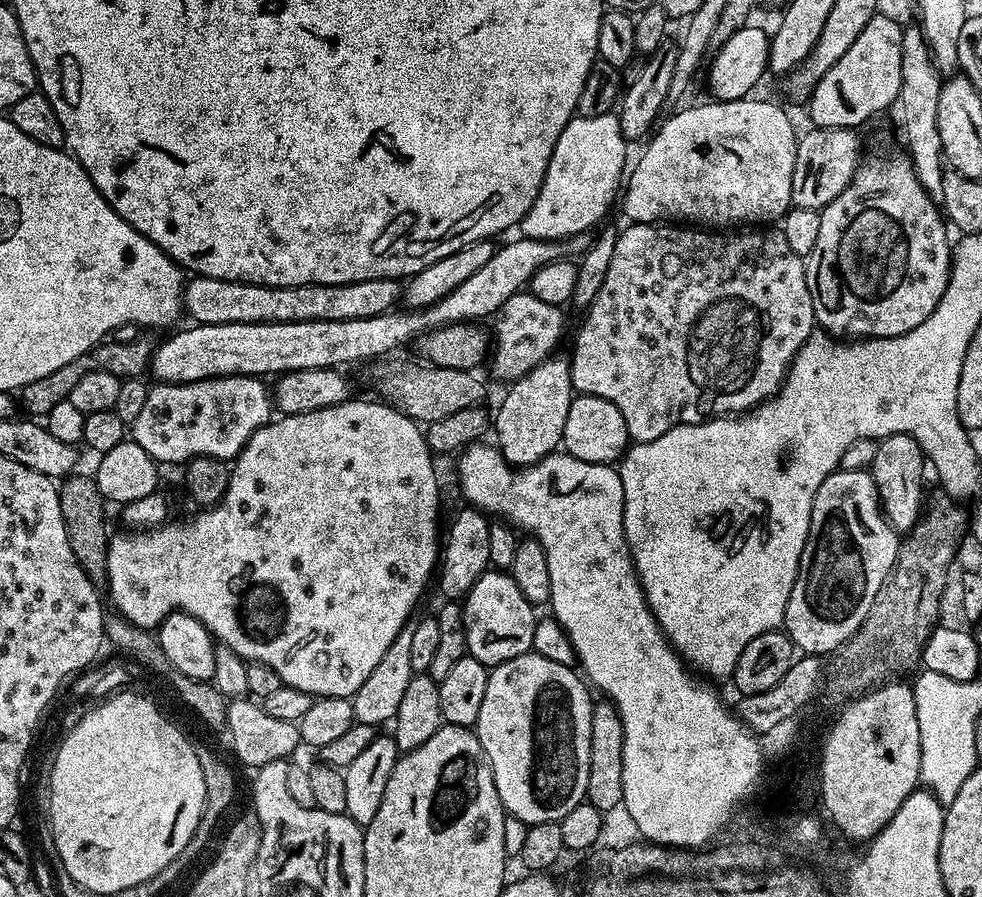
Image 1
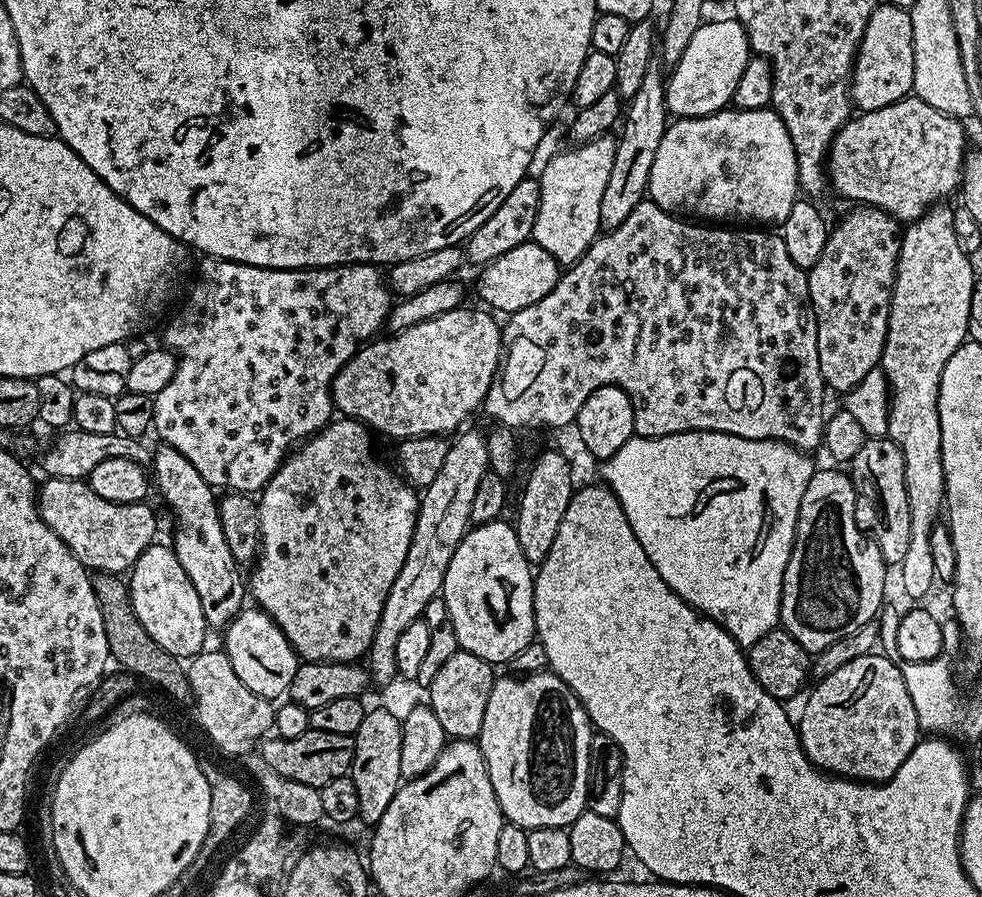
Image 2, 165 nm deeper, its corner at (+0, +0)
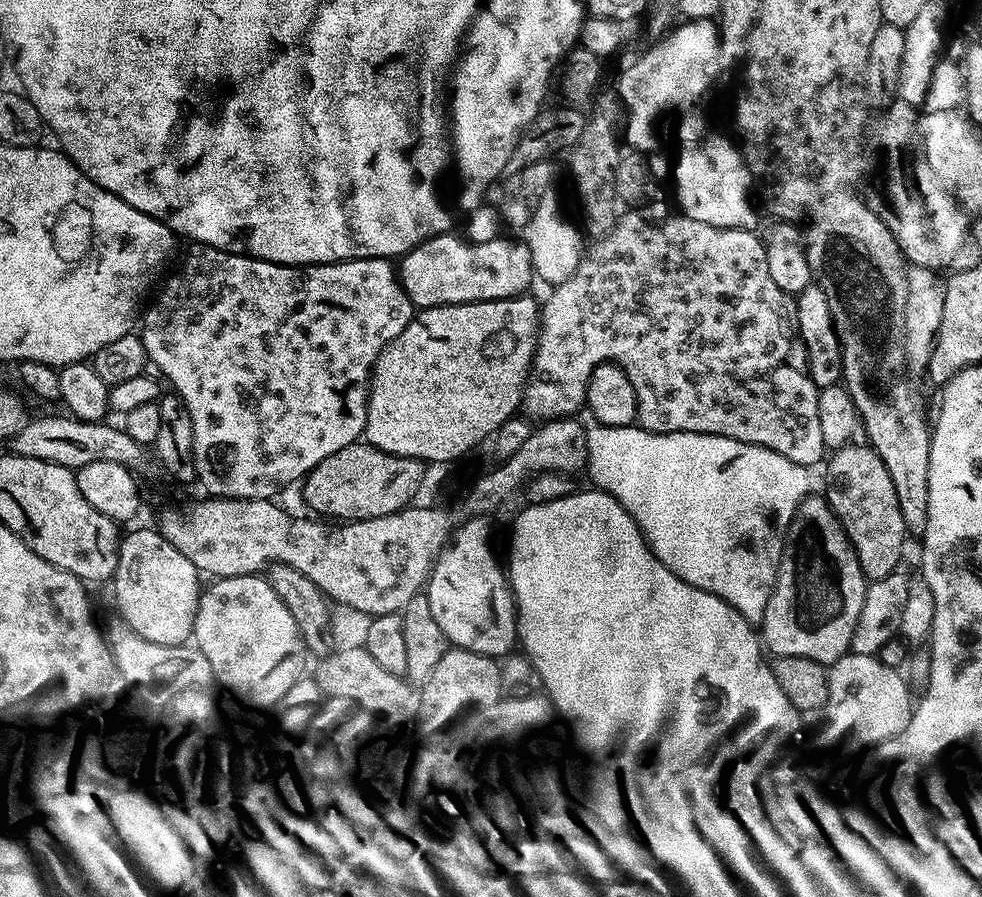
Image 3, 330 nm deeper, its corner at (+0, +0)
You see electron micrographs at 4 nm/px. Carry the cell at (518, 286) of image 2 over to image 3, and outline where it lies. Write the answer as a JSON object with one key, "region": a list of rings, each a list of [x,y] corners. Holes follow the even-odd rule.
{"region":[[[445,234],[431,236],[417,248],[405,252],[398,260],[398,279],[402,290],[417,309],[437,308],[443,304],[469,304],[479,300],[505,300],[529,291],[528,283],[533,283],[532,258],[523,239],[506,240],[499,238],[490,242],[473,244],[463,235]]]}

